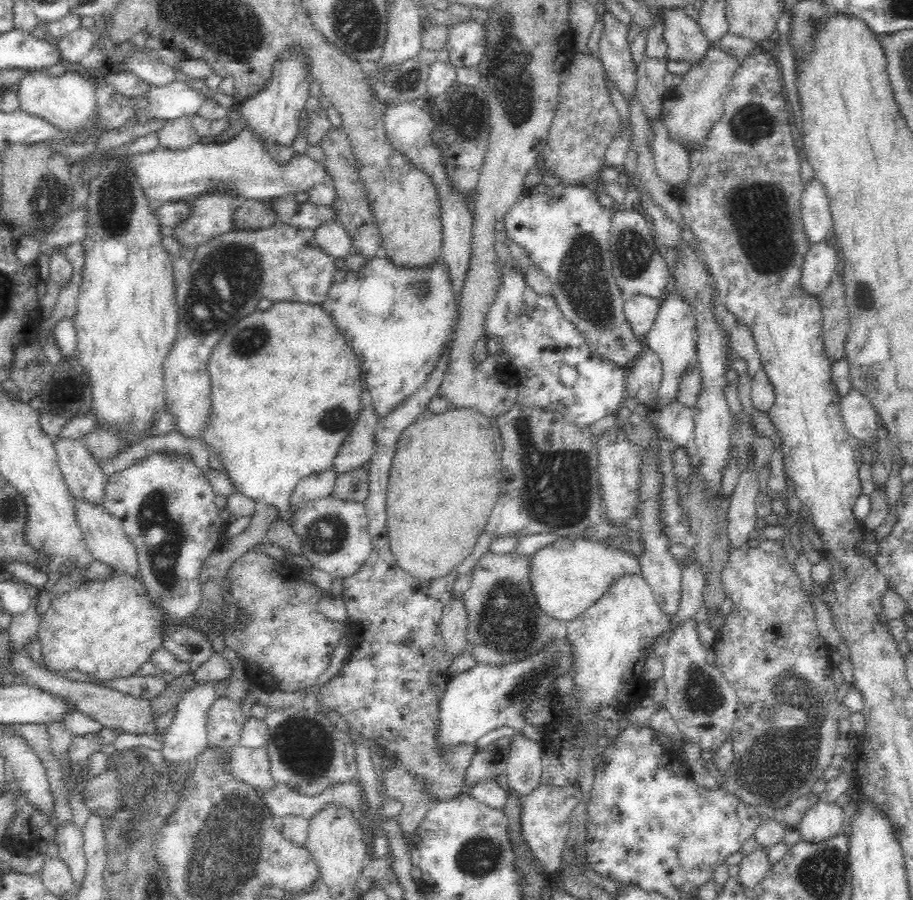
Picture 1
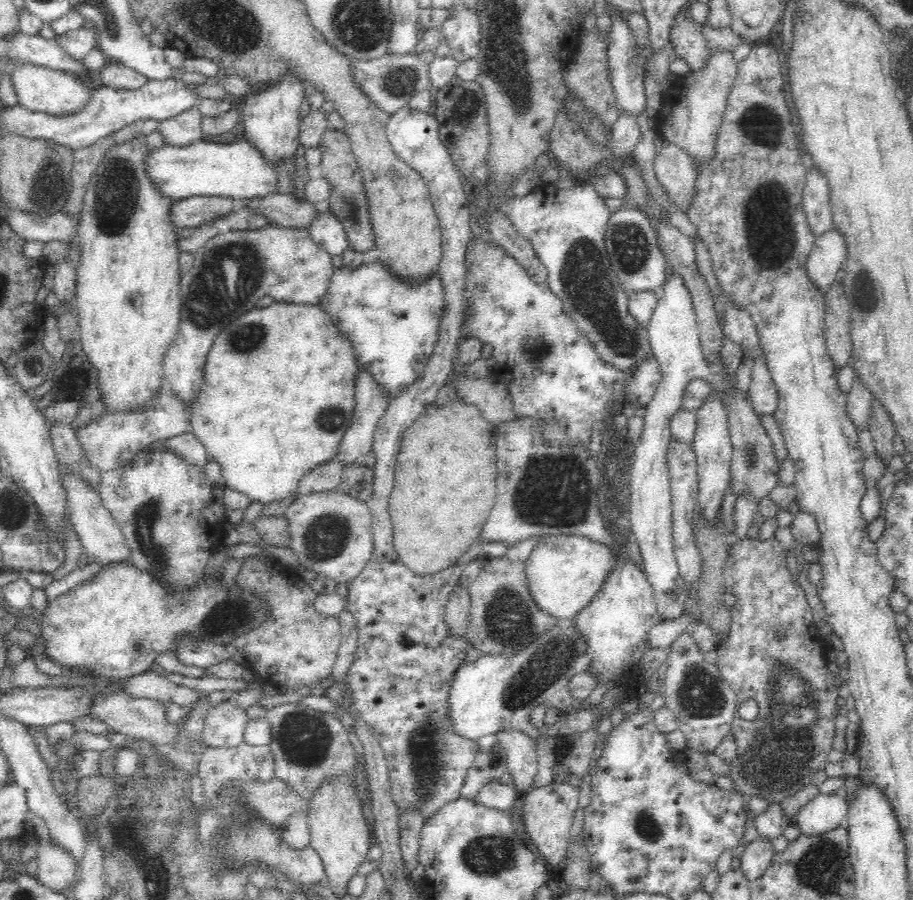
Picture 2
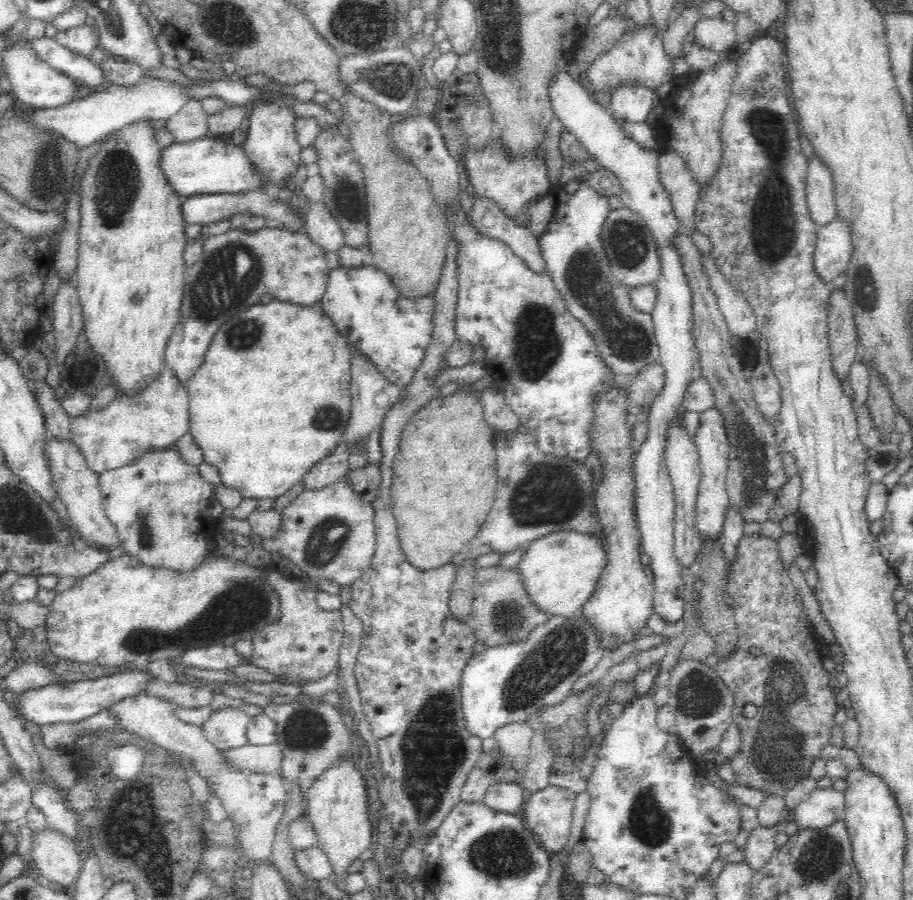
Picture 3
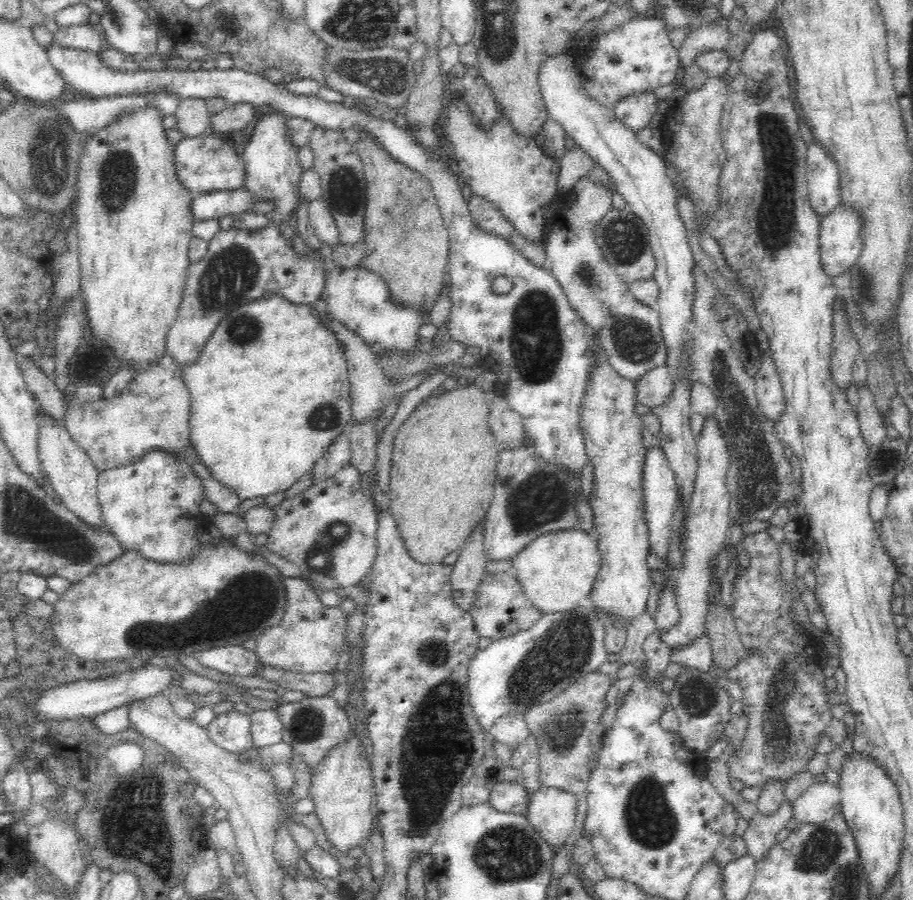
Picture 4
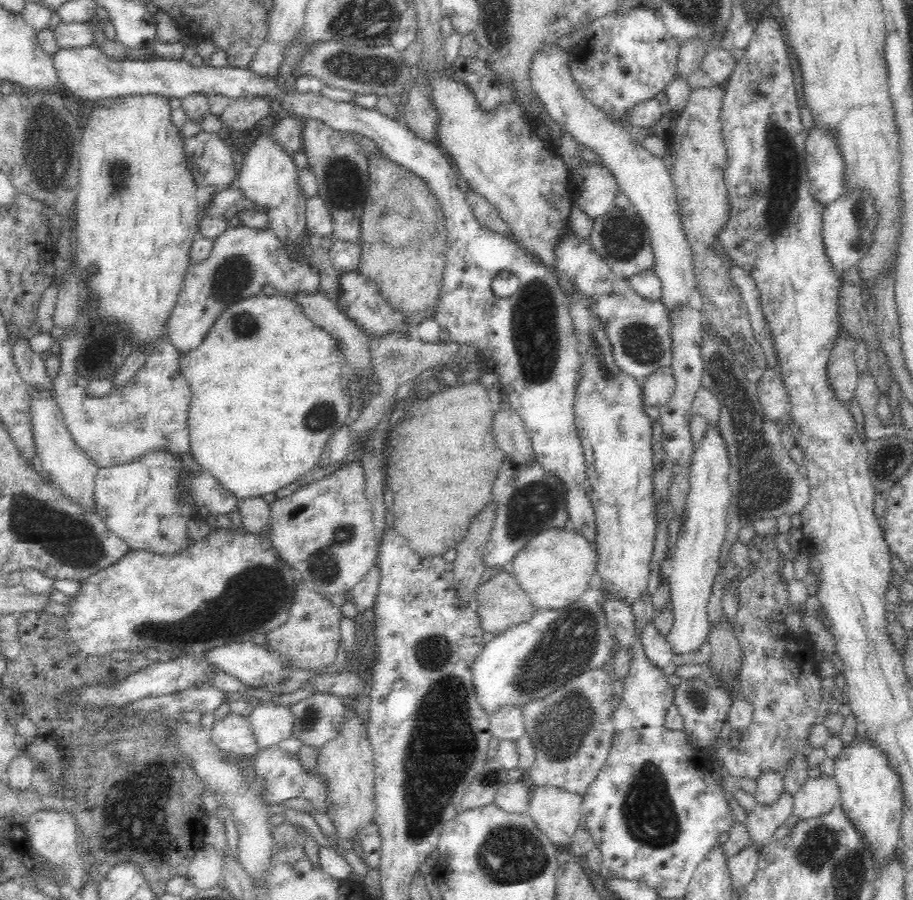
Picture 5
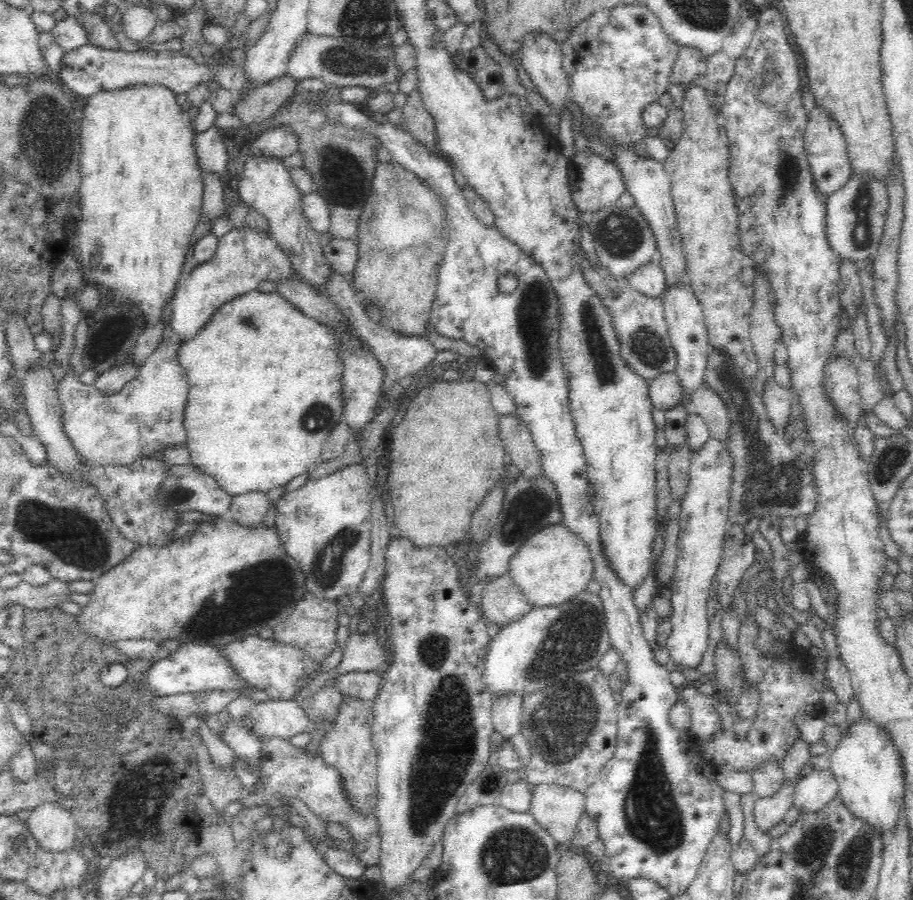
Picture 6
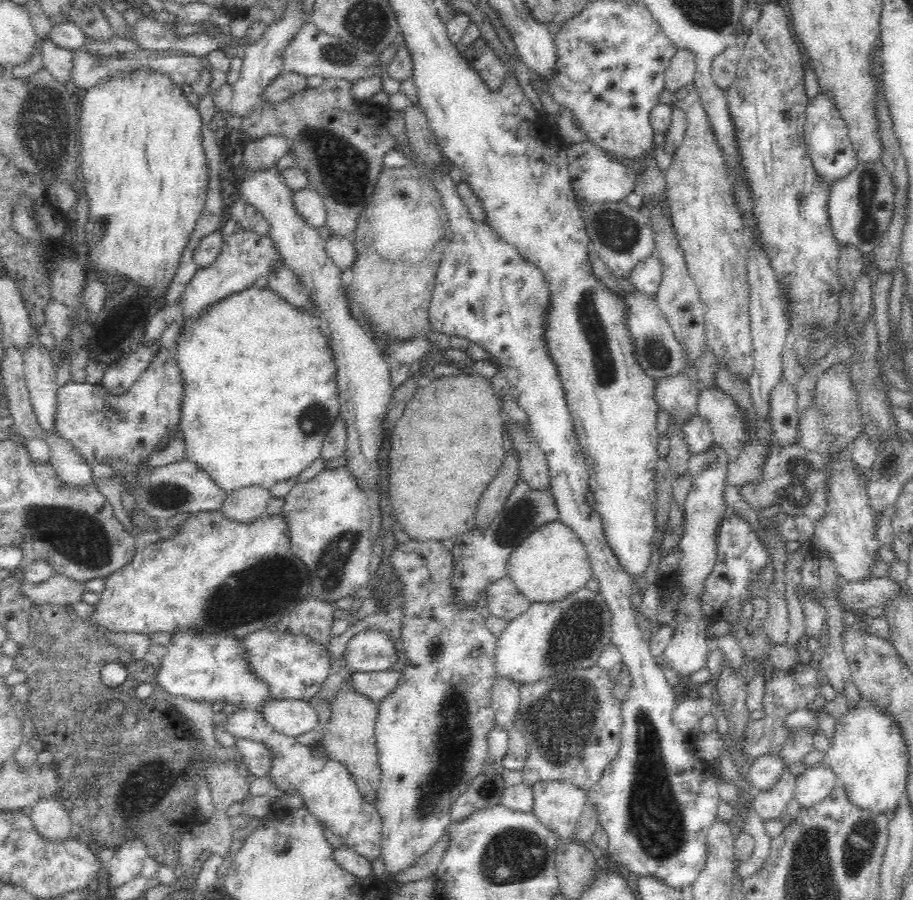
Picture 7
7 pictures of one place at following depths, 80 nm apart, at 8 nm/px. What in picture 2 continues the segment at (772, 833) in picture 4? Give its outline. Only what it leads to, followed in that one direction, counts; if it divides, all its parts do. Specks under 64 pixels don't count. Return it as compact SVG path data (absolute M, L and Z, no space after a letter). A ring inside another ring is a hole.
M758 836L742 852L741 868L753 881L764 873L772 863L775 851L769 836Z

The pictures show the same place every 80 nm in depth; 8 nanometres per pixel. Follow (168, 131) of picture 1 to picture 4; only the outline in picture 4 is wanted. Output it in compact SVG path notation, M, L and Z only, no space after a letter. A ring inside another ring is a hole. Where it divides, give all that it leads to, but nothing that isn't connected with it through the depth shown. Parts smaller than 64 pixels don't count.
M190 97L179 100L175 115L178 119L177 129L186 137L206 133L211 119L205 98Z

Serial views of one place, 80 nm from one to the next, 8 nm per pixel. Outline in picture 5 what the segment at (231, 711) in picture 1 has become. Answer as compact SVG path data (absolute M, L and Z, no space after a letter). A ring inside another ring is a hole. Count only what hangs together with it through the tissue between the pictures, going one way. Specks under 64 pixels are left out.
M229 713L216 720L209 731L212 742L234 756L255 759L260 753L258 741L244 716Z

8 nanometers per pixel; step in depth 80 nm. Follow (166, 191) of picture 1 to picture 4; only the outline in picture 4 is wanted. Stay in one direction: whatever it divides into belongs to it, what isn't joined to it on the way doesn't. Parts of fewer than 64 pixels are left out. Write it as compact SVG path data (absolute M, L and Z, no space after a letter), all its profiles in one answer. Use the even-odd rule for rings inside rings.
M215 133L186 137L176 144L176 171L192 192L228 190L243 186L243 159Z

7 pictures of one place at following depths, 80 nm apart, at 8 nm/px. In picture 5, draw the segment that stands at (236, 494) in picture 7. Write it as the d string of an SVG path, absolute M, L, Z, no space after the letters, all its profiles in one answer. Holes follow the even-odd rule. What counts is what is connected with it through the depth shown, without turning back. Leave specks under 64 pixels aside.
M262 496L237 499L233 517L248 532L262 531L262 528L270 524L271 503L266 502Z

